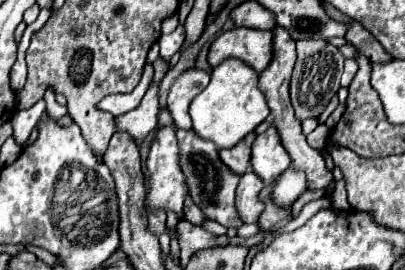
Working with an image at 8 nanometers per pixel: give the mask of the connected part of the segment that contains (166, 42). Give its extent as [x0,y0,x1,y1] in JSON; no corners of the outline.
[158,25,184,61]

